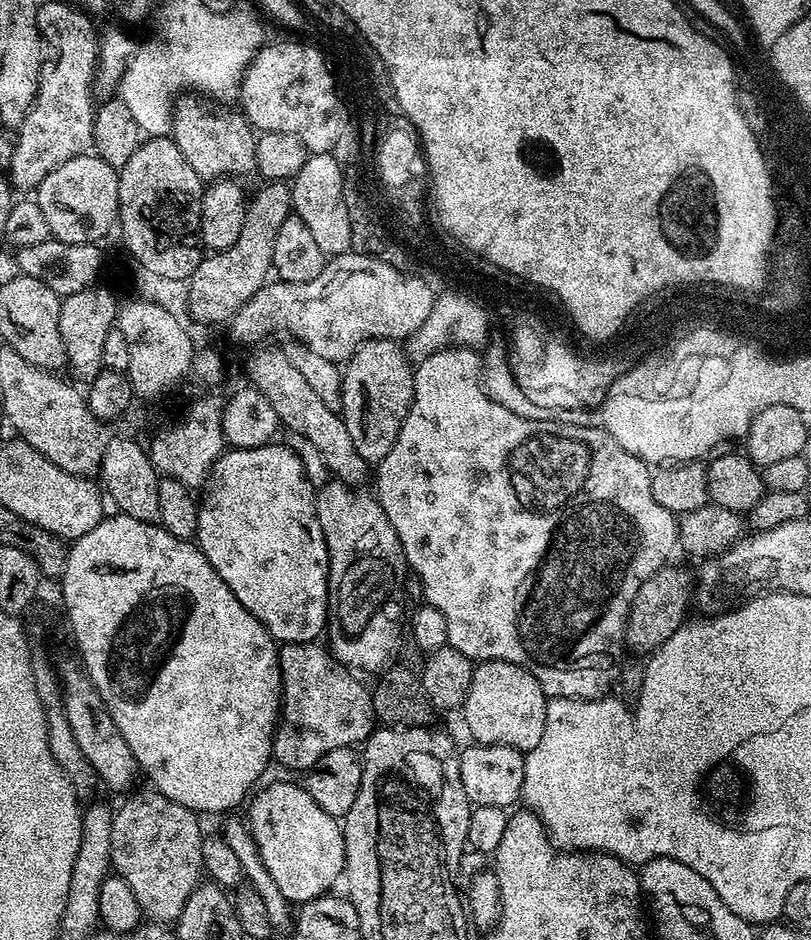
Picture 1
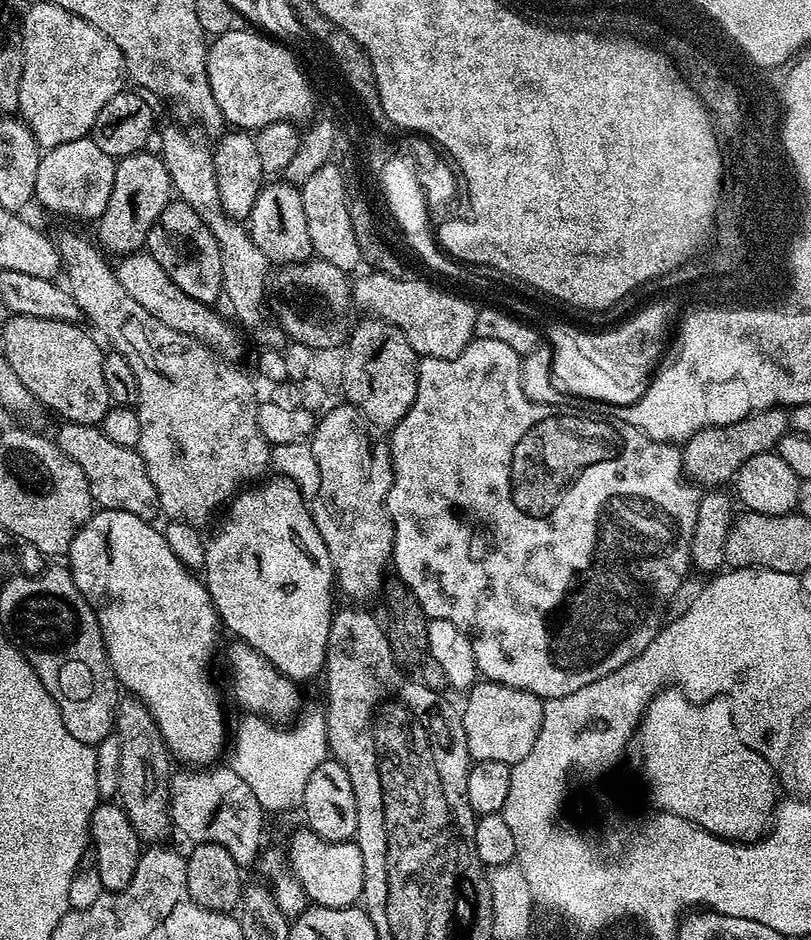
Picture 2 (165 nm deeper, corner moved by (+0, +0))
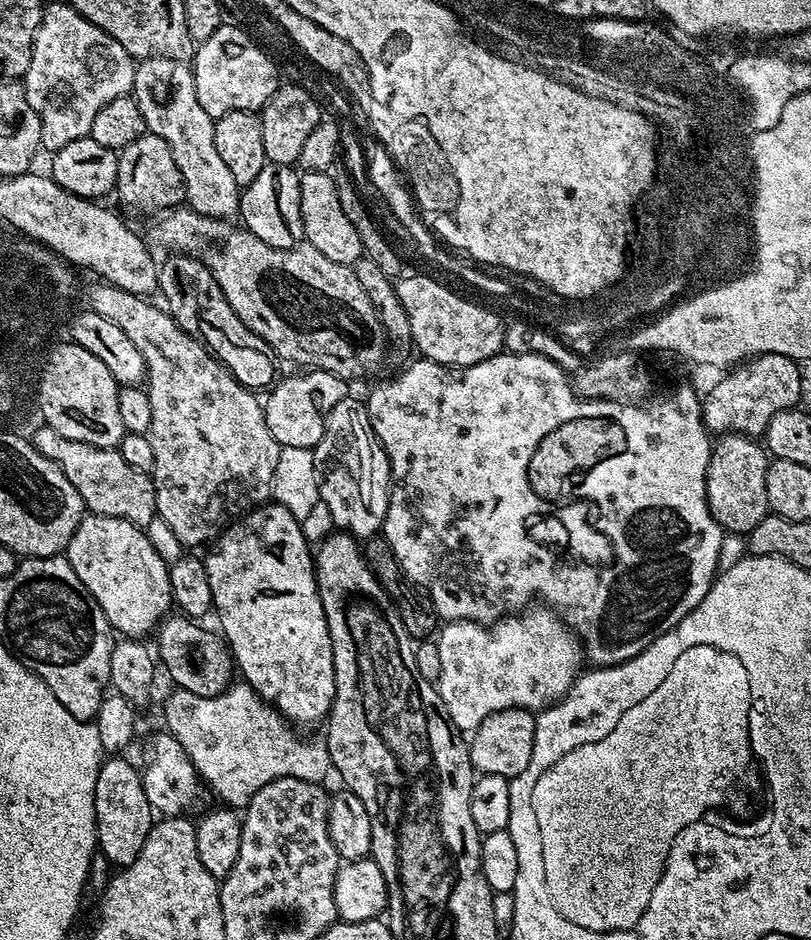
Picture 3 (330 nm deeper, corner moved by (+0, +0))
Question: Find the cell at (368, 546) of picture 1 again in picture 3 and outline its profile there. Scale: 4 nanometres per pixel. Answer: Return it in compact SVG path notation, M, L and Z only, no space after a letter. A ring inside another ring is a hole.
M345 398L330 410L326 418L326 426L322 438L311 449L314 460L314 470L319 480L320 501L328 507L328 516L336 523L339 531L349 536L367 538L377 535L384 527L386 510L388 509L388 489L392 486L392 467L388 461L386 450L380 444L379 438L370 426L368 410L363 399Z

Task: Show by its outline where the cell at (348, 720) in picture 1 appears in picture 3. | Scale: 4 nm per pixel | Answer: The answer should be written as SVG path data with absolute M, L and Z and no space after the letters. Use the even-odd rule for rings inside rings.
M183 614L169 615L160 621L154 633L154 652L163 671L164 668L168 671L168 676L176 688L186 690L190 694L198 694L202 698L210 698L222 694L233 683L234 661L223 635L215 631L212 633L200 624L203 623Z

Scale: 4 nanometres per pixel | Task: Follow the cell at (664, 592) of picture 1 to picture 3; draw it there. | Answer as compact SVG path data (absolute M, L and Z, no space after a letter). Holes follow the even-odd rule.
M730 432L713 443L712 457L706 470L706 498L710 514L725 533L750 533L758 522L762 522L762 518L770 515L766 498L766 470L769 463L769 453L759 439Z

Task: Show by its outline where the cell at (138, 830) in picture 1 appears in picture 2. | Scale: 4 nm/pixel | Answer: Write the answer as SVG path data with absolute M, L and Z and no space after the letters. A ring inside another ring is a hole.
M125 695L117 703L114 735L118 738L118 746L122 746L122 762L118 766L118 803L126 810L141 841L163 841L160 839L174 824L170 815L170 753L150 710L137 696Z

